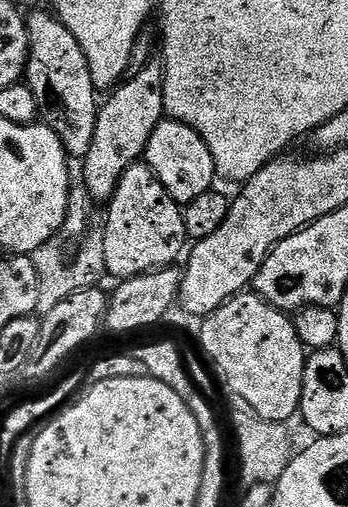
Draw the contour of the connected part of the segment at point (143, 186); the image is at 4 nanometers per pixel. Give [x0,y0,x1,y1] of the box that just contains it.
[102,162,188,281]

